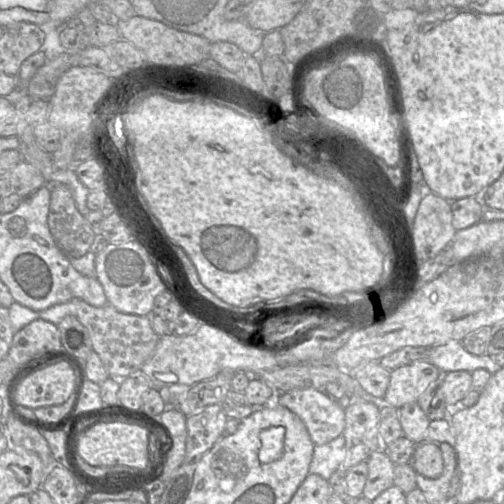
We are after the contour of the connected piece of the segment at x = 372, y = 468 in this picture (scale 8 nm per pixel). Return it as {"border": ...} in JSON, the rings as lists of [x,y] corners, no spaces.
{"border":[[[382,449],[372,453],[366,462],[368,476],[362,496],[372,502],[385,490],[394,486],[395,464]]]}

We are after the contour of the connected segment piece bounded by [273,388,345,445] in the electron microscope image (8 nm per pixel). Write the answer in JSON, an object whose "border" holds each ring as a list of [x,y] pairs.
{"border":[[[313,388],[293,389],[290,391],[283,392],[280,395],[278,395],[278,393],[279,392],[276,391],[276,398],[273,404],[284,406],[296,415],[298,415],[306,425],[310,437],[315,445],[322,445],[328,443],[333,439],[337,438],[339,435],[343,435],[345,429],[345,410],[342,405],[327,396],[327,394],[329,393],[324,393]]]}

